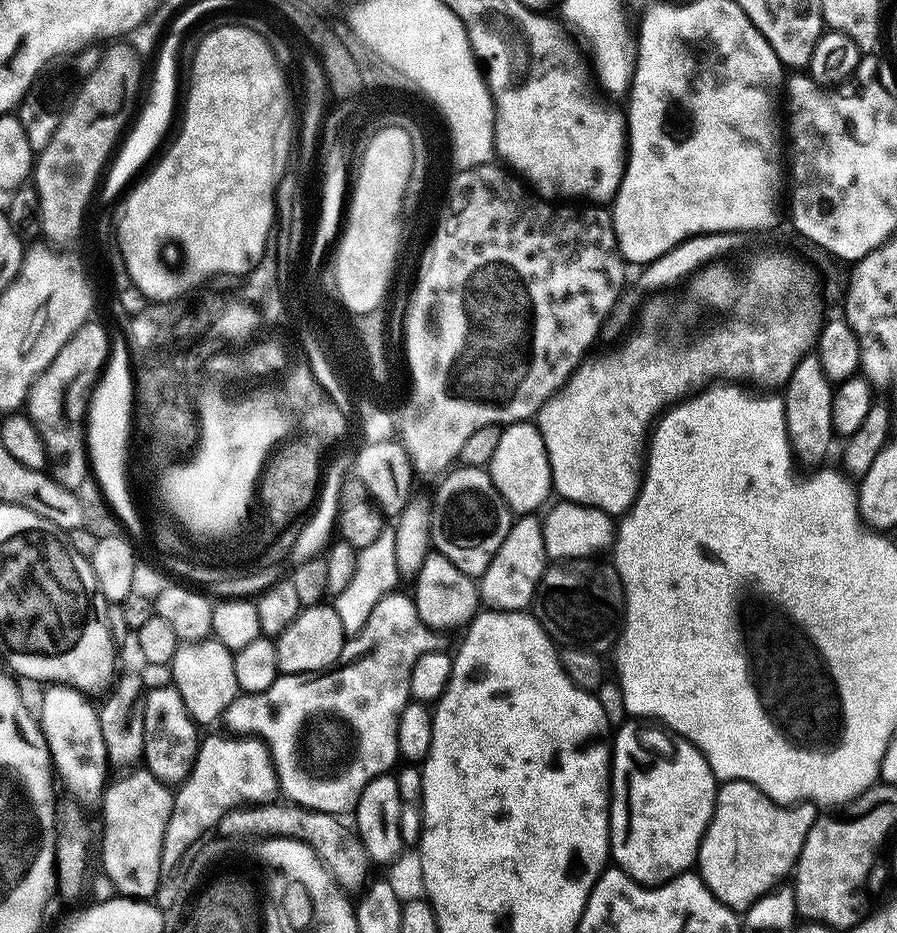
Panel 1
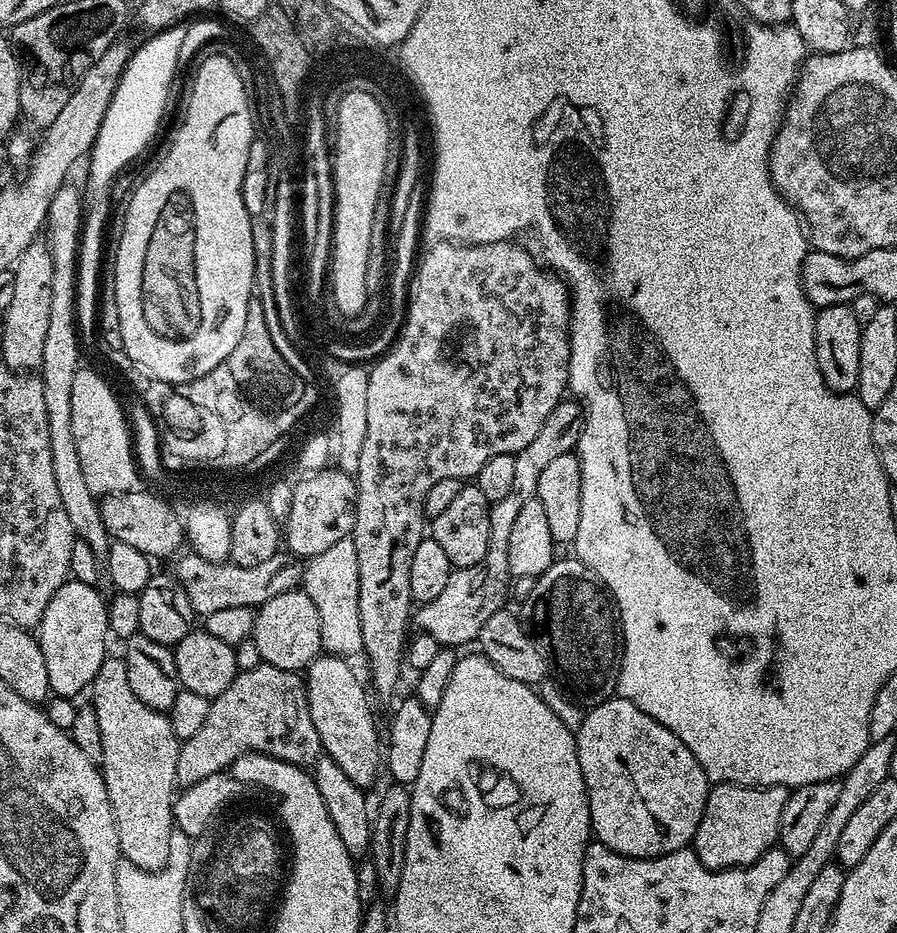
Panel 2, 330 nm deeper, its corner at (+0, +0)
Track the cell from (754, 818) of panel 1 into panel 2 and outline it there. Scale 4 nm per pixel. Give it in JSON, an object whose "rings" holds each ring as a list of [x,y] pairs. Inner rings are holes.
{"rings":[[[712,784],[708,789],[706,810],[694,841],[696,856],[708,868],[744,868],[777,843],[782,810],[789,789],[780,784],[769,788],[748,788],[744,784]]]}

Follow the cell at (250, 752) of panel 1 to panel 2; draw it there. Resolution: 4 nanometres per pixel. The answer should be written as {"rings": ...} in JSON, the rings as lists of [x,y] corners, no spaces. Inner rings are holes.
{"rings":[[[261,662],[254,670],[237,671],[234,682],[230,682],[230,686],[222,690],[222,694],[211,697],[211,702],[210,714],[206,714],[206,723],[180,745],[176,771],[177,785],[187,786],[194,782],[202,782],[202,778],[210,774],[231,769],[232,763],[247,752],[260,752],[264,756],[273,756],[282,762],[301,766],[315,765],[320,759],[320,739],[318,730],[314,730],[314,722],[310,722],[308,690],[305,677],[301,673],[278,670],[278,666]]]}

